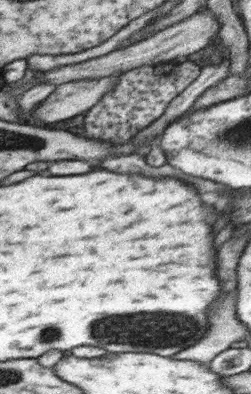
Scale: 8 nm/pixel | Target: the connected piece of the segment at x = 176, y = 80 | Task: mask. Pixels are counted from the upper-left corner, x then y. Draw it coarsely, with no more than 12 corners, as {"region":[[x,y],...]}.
{"region":[[188,59],[124,72],[84,137],[126,143],[201,75]]}

